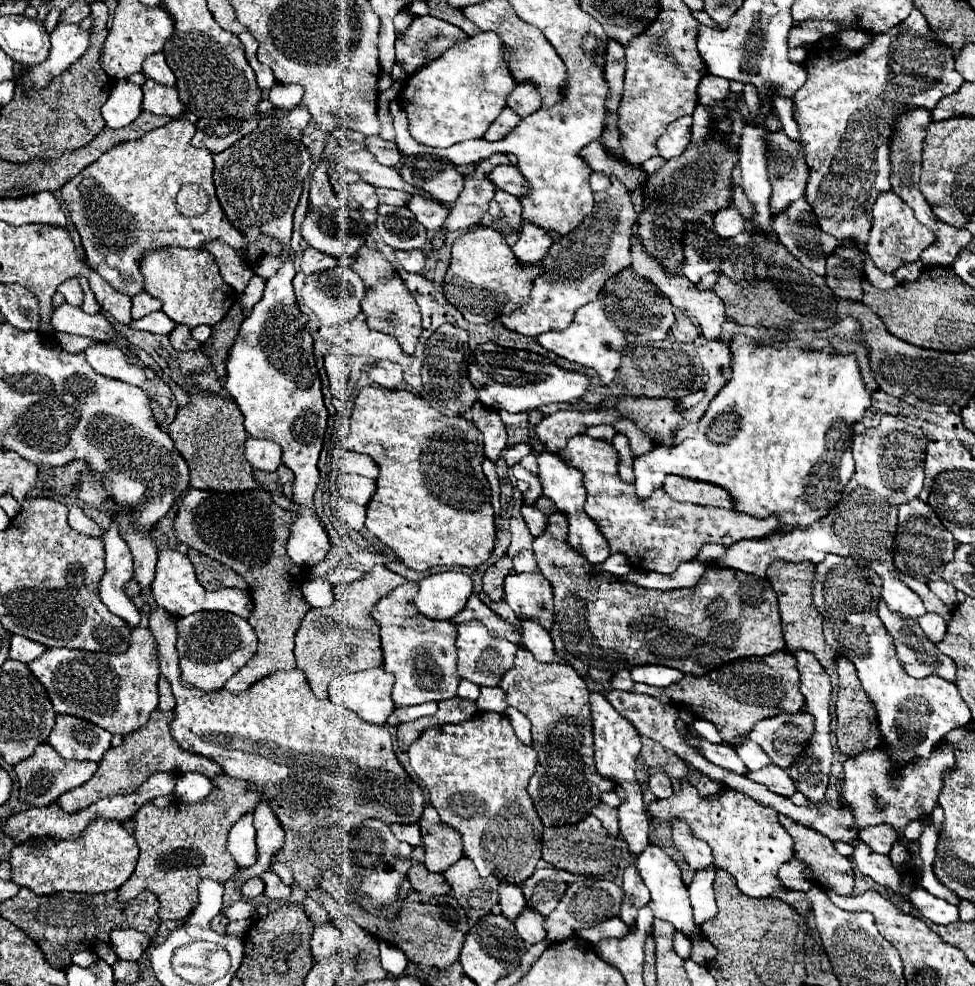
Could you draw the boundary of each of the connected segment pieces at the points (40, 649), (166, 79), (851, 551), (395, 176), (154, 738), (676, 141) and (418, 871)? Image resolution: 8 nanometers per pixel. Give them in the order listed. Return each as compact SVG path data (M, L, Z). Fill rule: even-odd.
M11 636L11 650L9 650L9 658L11 660L19 660L19 662L33 662L35 658L39 658L45 652L45 646L39 642L33 642L25 636Z
M157 52L151 54L145 62L143 62L143 74L163 86L175 86L175 74L171 72L171 68L165 62L165 54Z
M885 414L879 426L869 428L863 434L853 438L851 450L855 460L855 474L847 482L841 502L827 514L827 518L821 518L819 522L807 526L807 530L771 534L759 540L739 540L727 548L727 554L723 558L711 562L689 560L683 562L673 574L633 570L631 574L625 576L625 580L655 590L675 590L675 588L695 586L705 570L705 564L713 564L713 562L717 566L737 568L741 572L749 572L765 578L767 566L775 558L819 564L823 562L825 554L831 552L837 556L851 556L857 560L859 566L875 570L883 578L883 600L889 606L889 610L905 618L919 618L925 614L925 606L921 598L897 580L897 570L893 566L893 536L897 530L897 506L917 498L923 488L925 482L923 462L925 462L927 442L929 440L925 436L915 436L911 426L905 424L901 418Z
M359 150L359 152L349 152L349 154L337 156L335 168L341 168L341 166L359 172L361 180L365 180L373 186L395 188L395 190L403 190L403 192L409 192L409 194L419 194L419 196L431 198L429 194L415 190L415 186L411 186L409 182L403 182L403 176L399 174L397 168L389 168L389 166L379 164L377 158L369 150Z
M153 710L149 722L131 732L129 736L125 736L123 744L119 748L109 748L107 754L103 756L103 760L99 762L97 772L93 774L91 780L87 780L83 786L73 788L71 792L65 792L57 804L65 810L81 810L93 802L97 802L103 796L111 796L111 794L131 794L135 792L151 774L155 772L171 772L175 776L179 774L187 774L187 772L199 772L203 776L219 776L223 774L223 768L217 762L211 762L209 758L203 758L199 754L191 754L183 748L179 748L179 744L175 742L175 738L171 738L171 722L175 718L175 712L161 712L161 710Z
M692 115L683 116L671 122L671 124L675 124L675 138L667 136L667 132L665 132L665 134L657 140L657 142L659 142L659 156L663 156L665 160L680 156L691 142L692 123ZM667 138L671 138L671 150L669 150L669 152L667 152Z
M417 846L413 850L413 866L407 874L411 886L427 896L439 896L439 894L449 894L451 888L447 886L445 878L441 874L431 874L425 866L423 866L423 846Z

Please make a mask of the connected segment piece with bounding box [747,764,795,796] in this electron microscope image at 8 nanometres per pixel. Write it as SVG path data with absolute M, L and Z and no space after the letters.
M771 764L759 772L751 772L747 774L747 778L751 778L753 782L759 782L763 786L767 786L771 792L781 794L781 796L791 796L795 792L795 786L787 774L787 770Z

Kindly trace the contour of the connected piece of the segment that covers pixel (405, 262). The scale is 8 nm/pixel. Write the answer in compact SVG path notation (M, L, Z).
M423 250L397 252L397 260L407 272L423 272L427 266L427 254Z

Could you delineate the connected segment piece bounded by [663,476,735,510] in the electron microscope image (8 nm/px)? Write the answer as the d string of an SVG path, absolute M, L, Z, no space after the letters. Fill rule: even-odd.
M669 476L665 480L663 490L675 498L677 502L691 502L691 504L703 504L703 506L719 506L733 510L735 504L731 504L731 496L727 490L709 484L709 482L693 482L679 476Z

